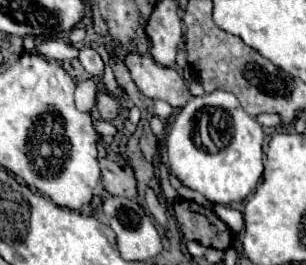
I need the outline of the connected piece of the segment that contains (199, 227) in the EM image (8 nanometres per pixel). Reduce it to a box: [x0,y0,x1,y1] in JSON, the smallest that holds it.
[174,199,232,249]

